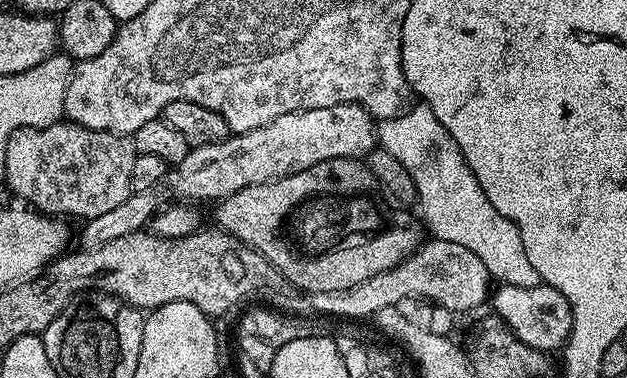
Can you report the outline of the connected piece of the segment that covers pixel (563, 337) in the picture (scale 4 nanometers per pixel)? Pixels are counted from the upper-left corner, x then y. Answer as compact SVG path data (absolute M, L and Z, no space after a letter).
M539 284L532 288L523 286L499 285L492 294L493 313L512 328L514 335L524 344L528 344L537 350L547 352L561 351L570 339L572 332L572 308L568 300L556 288L545 284Z

